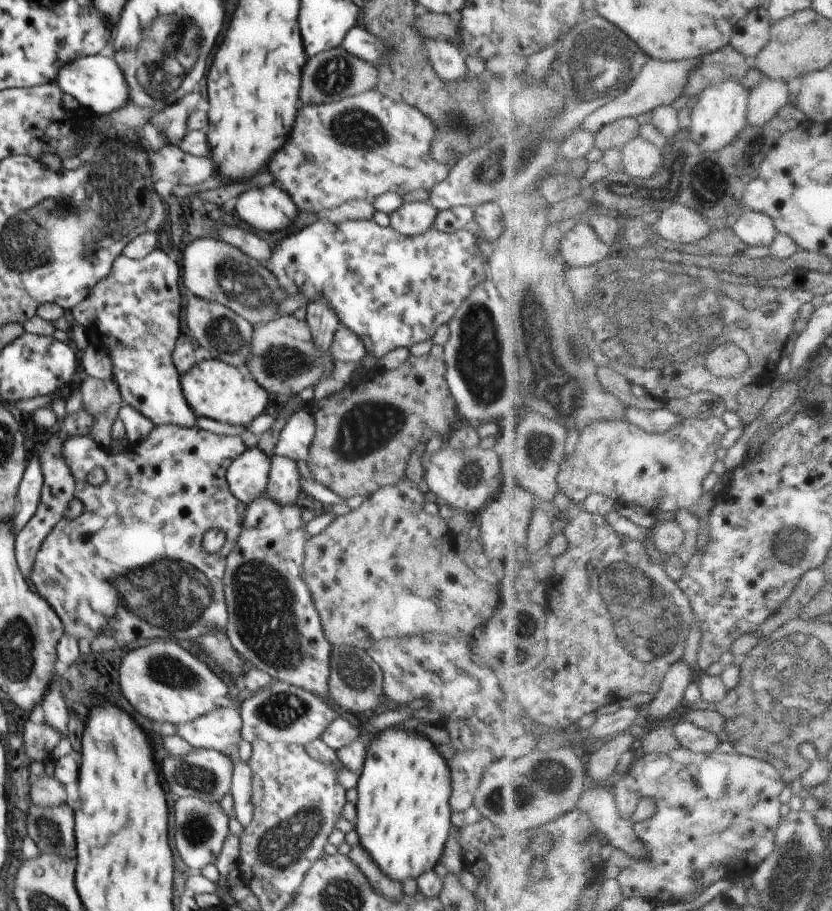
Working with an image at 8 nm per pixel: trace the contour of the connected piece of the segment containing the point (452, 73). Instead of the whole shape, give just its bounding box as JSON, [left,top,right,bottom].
[424,37,469,81]

